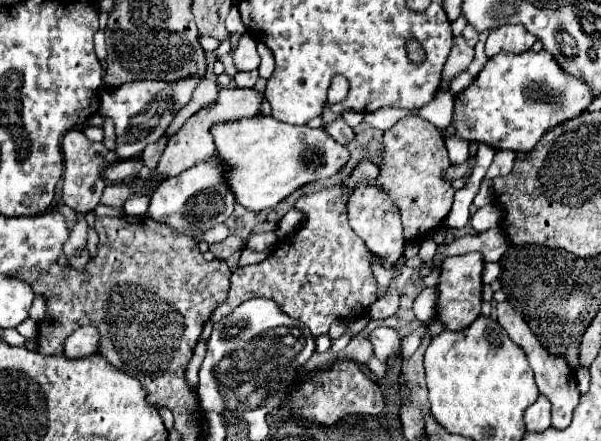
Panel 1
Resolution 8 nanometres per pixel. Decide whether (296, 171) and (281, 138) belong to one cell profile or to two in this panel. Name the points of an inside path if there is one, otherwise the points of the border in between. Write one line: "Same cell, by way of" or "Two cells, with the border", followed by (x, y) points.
Same cell, by way of (283, 155)

